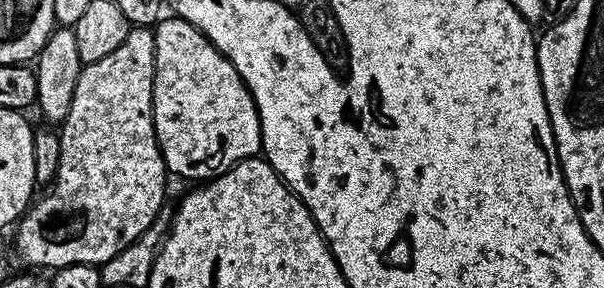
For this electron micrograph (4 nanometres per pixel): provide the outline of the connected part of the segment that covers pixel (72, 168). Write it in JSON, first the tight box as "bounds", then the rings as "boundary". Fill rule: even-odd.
{"bounds":[18,26,168,270],"boundary":[[[134,26],[131,27],[130,33],[124,38],[124,42],[120,42],[120,46],[116,46],[116,50],[112,50],[112,54],[108,54],[104,58],[83,67],[80,78],[76,82],[76,94],[72,94],[72,106],[68,110],[68,118],[60,128],[62,137],[60,142],[60,166],[58,167],[57,176],[52,181],[52,187],[49,189],[51,192],[39,204],[37,201],[20,220],[22,229],[18,232],[18,248],[22,251],[22,256],[28,263],[39,264],[42,268],[50,268],[49,270],[67,268],[73,264],[101,266],[108,262],[108,258],[112,258],[120,250],[124,250],[124,246],[128,246],[132,241],[145,237],[149,233],[146,231],[149,230],[150,223],[157,218],[158,211],[162,208],[162,199],[166,196],[166,176],[168,177],[168,169],[165,162],[162,161],[162,149],[158,146],[158,135],[154,129],[155,66],[156,46],[154,45],[153,31],[146,26]]]}

